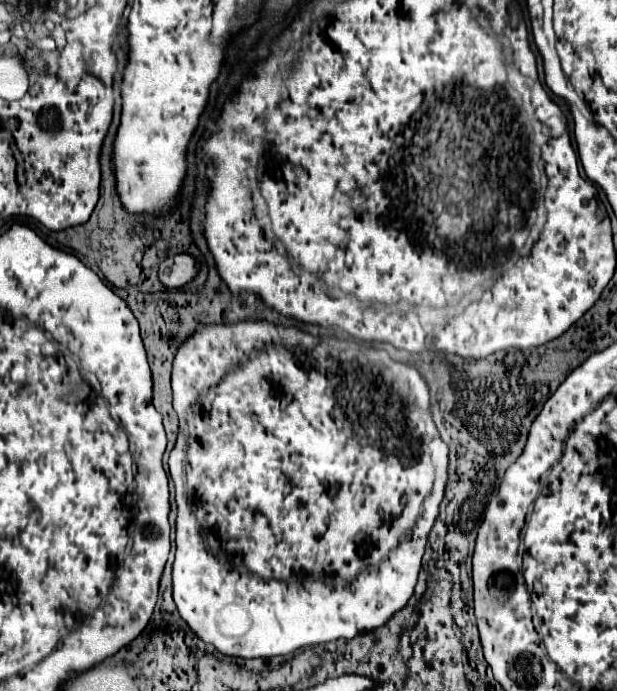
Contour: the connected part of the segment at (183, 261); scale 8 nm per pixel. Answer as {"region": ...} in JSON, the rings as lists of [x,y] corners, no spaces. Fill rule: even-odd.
{"region":[[[177,254],[169,256],[161,262],[159,266],[159,280],[167,288],[179,288],[193,280],[197,268],[195,268],[195,258],[189,254]]]}

